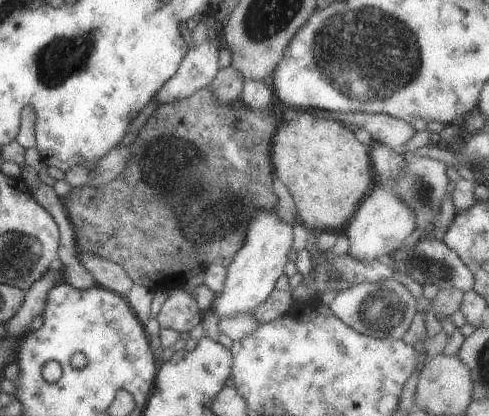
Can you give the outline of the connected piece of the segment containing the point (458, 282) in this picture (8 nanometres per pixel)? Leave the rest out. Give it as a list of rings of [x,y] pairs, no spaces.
[[[421,237],[410,248],[405,250],[395,250],[389,254],[391,260],[396,262],[396,272],[416,280],[419,284],[435,284],[439,290],[445,290],[446,288],[456,288],[462,290],[464,293],[467,290],[473,289],[473,274],[471,270],[461,262],[461,259],[451,250],[443,240],[438,240],[435,237]]]

